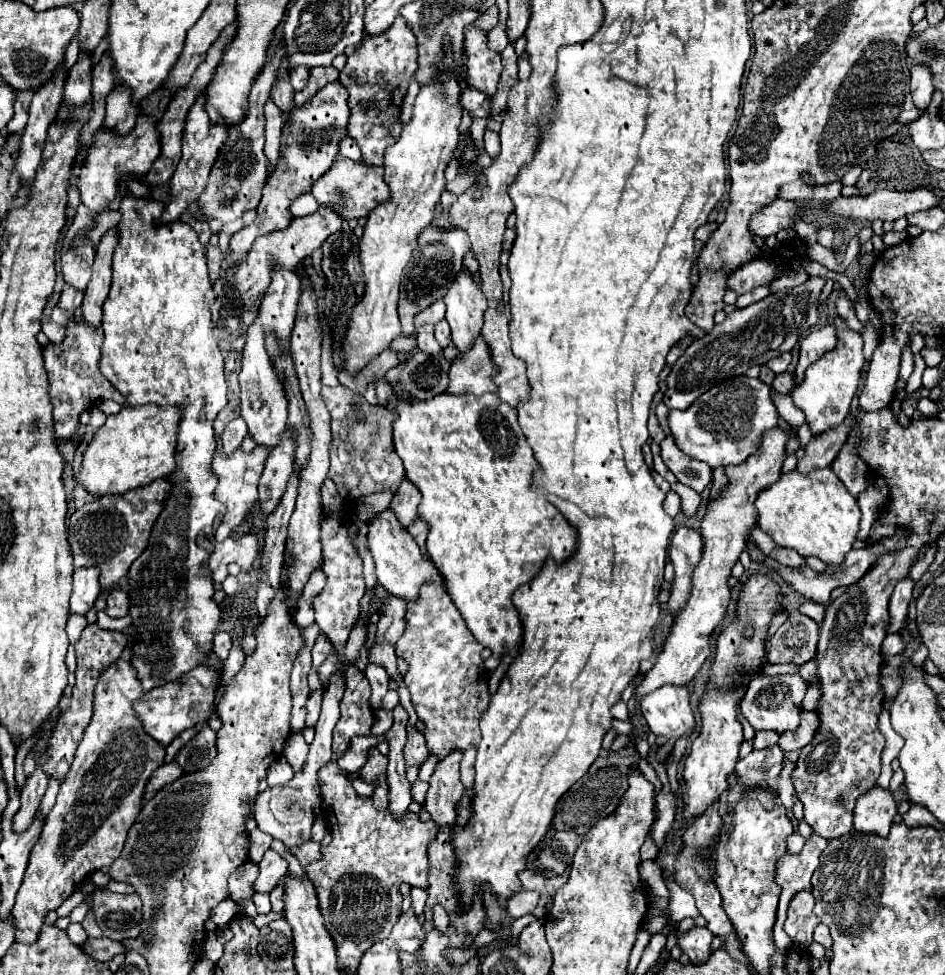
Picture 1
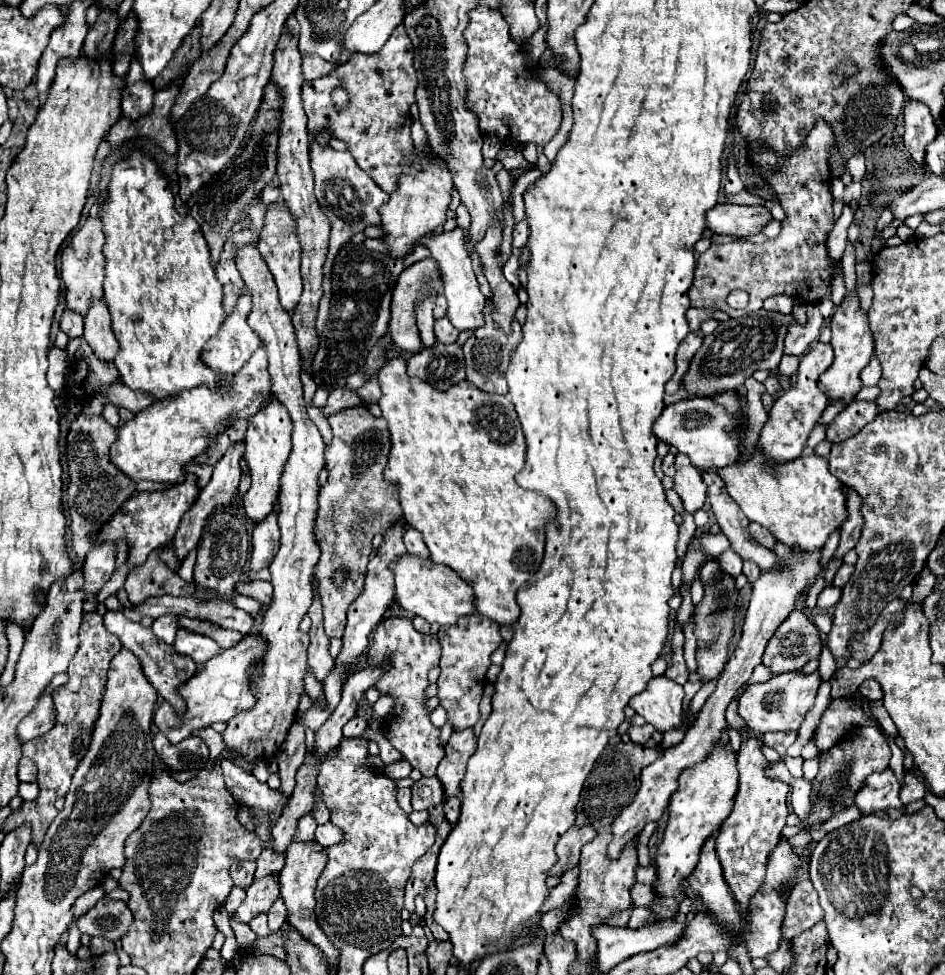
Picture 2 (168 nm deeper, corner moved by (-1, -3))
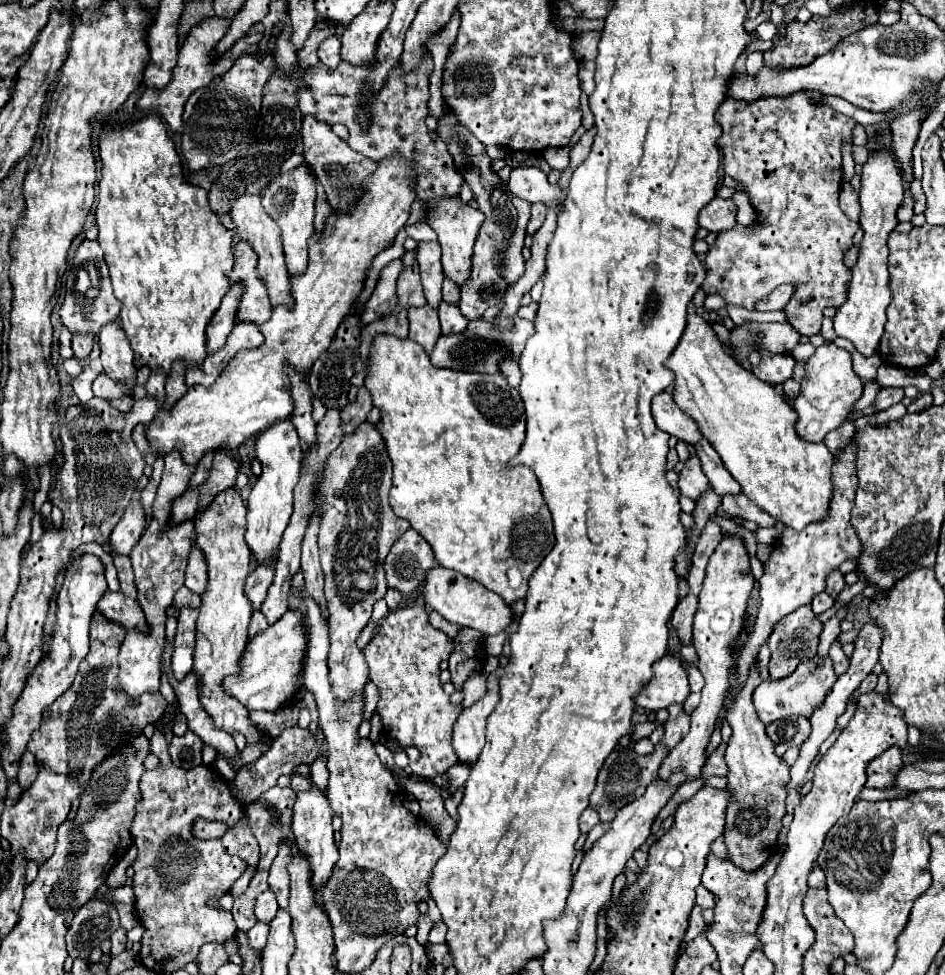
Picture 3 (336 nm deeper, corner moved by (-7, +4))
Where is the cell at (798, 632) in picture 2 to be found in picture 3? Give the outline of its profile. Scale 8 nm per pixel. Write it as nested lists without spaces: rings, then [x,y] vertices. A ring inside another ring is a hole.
[[[810,605],[798,607],[796,611],[792,611],[790,615],[786,615],[784,619],[780,619],[780,621],[774,625],[772,635],[768,637],[768,643],[770,643],[768,673],[770,673],[770,679],[784,679],[784,677],[788,677],[802,661],[812,659],[812,657],[816,655],[816,649],[818,649],[820,631],[822,631],[822,623],[820,623],[818,617],[812,613]]]

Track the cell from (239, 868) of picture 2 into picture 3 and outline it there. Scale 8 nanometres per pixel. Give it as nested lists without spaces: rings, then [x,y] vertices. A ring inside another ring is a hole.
[[[246,815],[236,823],[236,827],[232,827],[232,829],[228,831],[228,835],[224,835],[222,843],[224,843],[224,847],[226,847],[226,851],[228,851],[230,855],[236,855],[236,857],[240,857],[242,861],[246,861],[250,867],[256,867],[260,849],[258,849],[256,837],[254,837],[252,831],[250,831],[248,817],[246,817]]]

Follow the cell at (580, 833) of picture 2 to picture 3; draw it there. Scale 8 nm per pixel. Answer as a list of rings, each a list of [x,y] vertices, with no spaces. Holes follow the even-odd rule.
[[[588,807],[588,809],[582,813],[582,817],[580,817],[580,831],[582,831],[582,833],[588,833],[598,821],[600,821],[600,819],[598,819],[596,809],[594,809],[594,807]]]

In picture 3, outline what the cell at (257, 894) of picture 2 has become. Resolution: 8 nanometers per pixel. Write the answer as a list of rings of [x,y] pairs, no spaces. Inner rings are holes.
[[[264,891],[258,895],[256,899],[256,907],[254,907],[254,915],[260,923],[270,923],[276,917],[278,911],[278,903],[272,895],[272,891]]]

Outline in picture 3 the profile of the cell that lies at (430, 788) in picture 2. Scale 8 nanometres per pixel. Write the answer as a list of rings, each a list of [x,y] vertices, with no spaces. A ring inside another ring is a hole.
[[[458,763],[454,769],[448,769],[448,777],[450,777],[452,787],[462,789],[466,779],[470,777],[470,769],[472,769],[472,765],[462,765],[462,763]]]

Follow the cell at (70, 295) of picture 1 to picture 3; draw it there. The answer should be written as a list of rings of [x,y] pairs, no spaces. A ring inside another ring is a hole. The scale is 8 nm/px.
[[[72,335],[72,351],[76,359],[86,359],[92,351],[94,339],[92,335]]]

